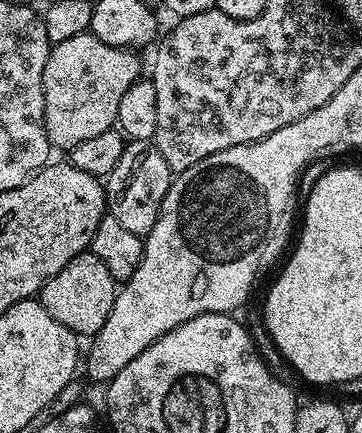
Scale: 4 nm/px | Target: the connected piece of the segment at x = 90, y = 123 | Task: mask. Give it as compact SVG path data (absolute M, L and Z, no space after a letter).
M90 31L52 44L45 63L45 119L43 126L49 143L56 150L69 151L84 139L94 139L117 122L117 107L125 91L140 80L140 54L134 49L101 43Z

